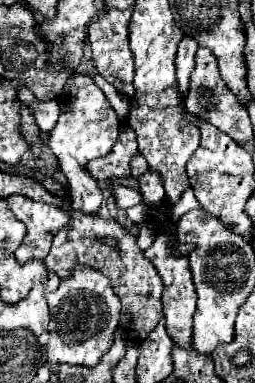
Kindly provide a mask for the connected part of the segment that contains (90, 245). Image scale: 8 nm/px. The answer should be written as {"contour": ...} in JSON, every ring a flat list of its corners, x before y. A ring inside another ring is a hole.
{"contour":[[68,195,62,197,60,209,68,213,70,223,56,233,52,241,52,249,48,257,44,259,46,267,52,269,60,279,68,277,68,271,72,271,72,265,76,263,90,265,102,271,106,277,112,279,112,287,116,287,116,293,122,301,120,327,124,327,124,331,138,331,142,339,146,333,150,333,156,327,156,323,164,315,162,303,160,303,160,293,164,289,160,273,156,271,152,261,148,261,144,251,138,247,136,237,132,237,128,229,120,225,118,221,102,219,100,215,88,215,88,213,74,209],[104,239,114,239,116,247,110,247]]}

